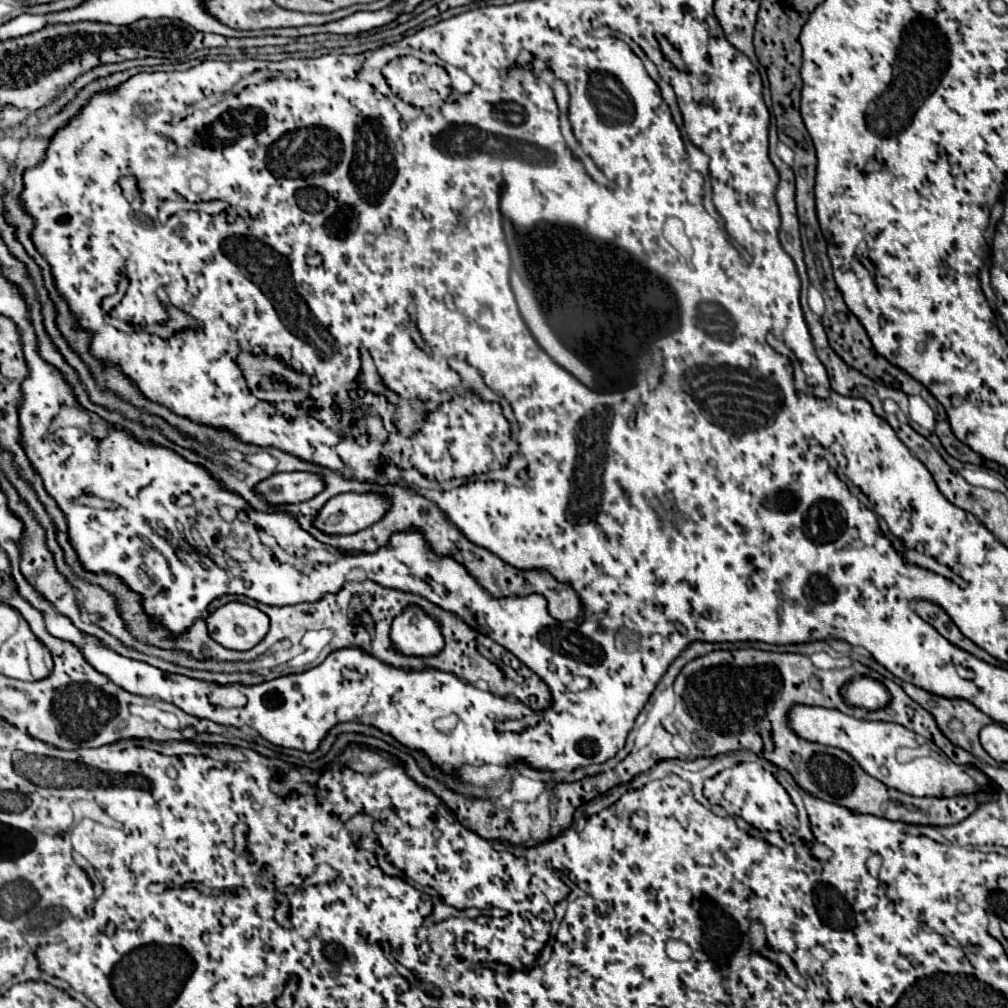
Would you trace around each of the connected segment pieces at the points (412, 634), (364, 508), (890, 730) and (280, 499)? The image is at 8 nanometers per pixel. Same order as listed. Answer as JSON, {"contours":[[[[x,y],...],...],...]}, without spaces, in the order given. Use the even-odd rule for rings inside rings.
{"contours":[[[[407,607],[391,627],[391,645],[407,657],[437,655],[443,649],[443,635],[437,623],[417,607]]],[[[343,493],[321,507],[313,525],[327,535],[351,535],[377,523],[387,509],[389,501],[383,495]]],[[[795,705],[789,713],[789,725],[799,737],[803,737],[807,741],[815,741],[815,743],[821,743],[827,747],[831,745],[831,747],[847,751],[863,767],[863,771],[867,771],[871,777],[883,781],[887,787],[893,787],[893,789],[913,795],[913,797],[956,796],[971,794],[975,791],[987,791],[987,787],[991,787],[991,781],[979,769],[975,769],[971,765],[955,765],[941,751],[937,751],[931,745],[931,741],[915,735],[913,731],[907,731],[905,727],[901,727],[897,723],[865,721],[865,719],[849,717],[835,709]],[[923,745],[927,745],[931,749],[931,755],[917,757],[915,761],[907,761],[907,763],[897,761],[897,757],[895,757],[897,749],[923,747]]],[[[275,473],[255,485],[255,493],[269,505],[291,505],[315,497],[323,489],[323,481],[313,473]]]]}

